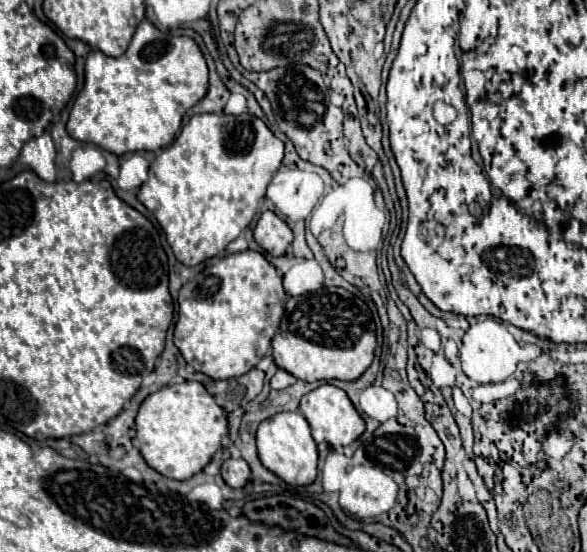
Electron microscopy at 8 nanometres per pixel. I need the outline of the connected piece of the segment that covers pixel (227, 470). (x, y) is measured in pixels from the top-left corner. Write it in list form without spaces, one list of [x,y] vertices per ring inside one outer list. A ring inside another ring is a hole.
[[[229,458],[221,466],[221,476],[223,476],[223,480],[225,480],[227,486],[231,486],[231,488],[243,488],[247,484],[249,476],[251,476],[251,470],[249,470],[249,464],[243,458],[239,458],[239,460]]]

